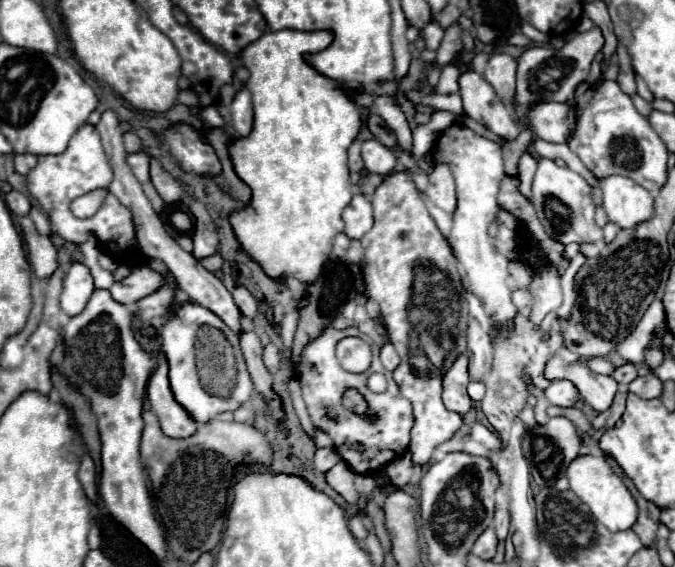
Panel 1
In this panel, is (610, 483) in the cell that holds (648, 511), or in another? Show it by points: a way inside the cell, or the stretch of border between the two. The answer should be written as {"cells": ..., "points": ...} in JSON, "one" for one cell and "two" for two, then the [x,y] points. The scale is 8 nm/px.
{"cells":"two","points":[[605,455],[608,466],[624,481],[626,488],[628,488],[634,500],[636,500],[639,514],[638,521],[632,526],[632,529]]}

